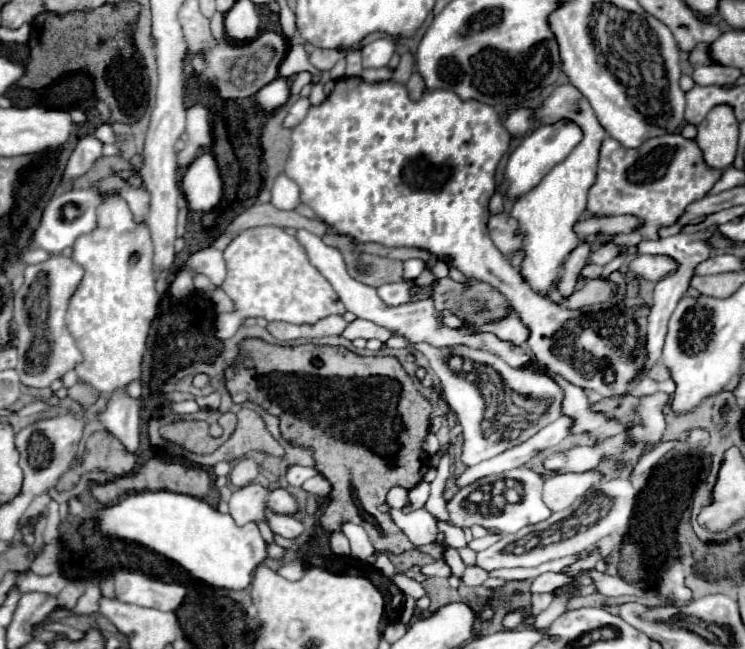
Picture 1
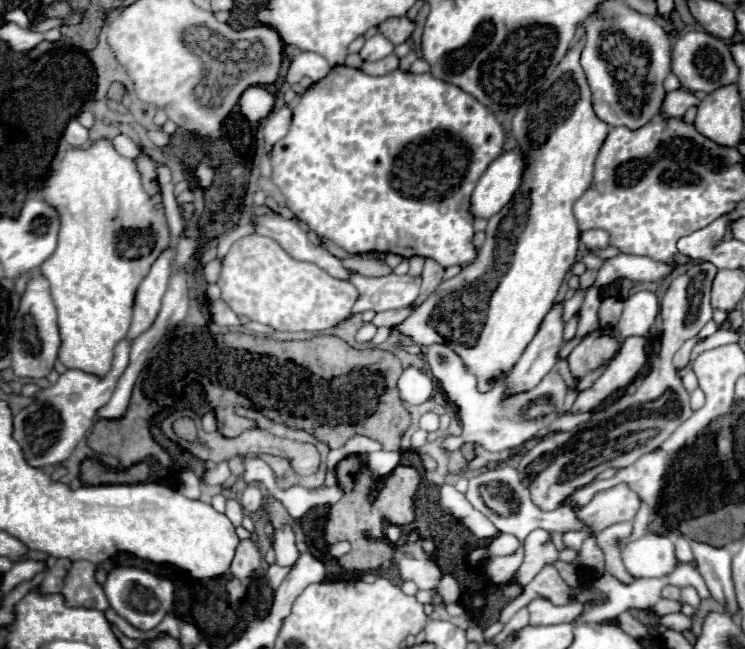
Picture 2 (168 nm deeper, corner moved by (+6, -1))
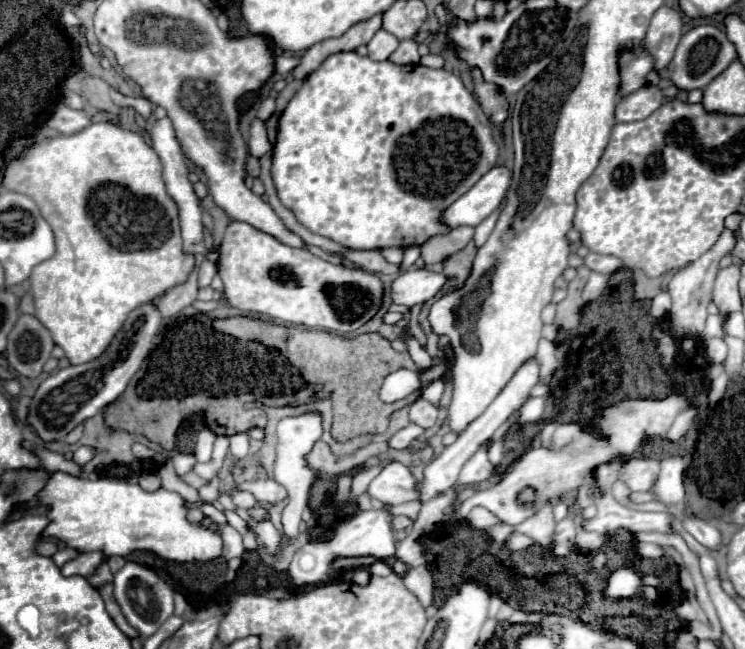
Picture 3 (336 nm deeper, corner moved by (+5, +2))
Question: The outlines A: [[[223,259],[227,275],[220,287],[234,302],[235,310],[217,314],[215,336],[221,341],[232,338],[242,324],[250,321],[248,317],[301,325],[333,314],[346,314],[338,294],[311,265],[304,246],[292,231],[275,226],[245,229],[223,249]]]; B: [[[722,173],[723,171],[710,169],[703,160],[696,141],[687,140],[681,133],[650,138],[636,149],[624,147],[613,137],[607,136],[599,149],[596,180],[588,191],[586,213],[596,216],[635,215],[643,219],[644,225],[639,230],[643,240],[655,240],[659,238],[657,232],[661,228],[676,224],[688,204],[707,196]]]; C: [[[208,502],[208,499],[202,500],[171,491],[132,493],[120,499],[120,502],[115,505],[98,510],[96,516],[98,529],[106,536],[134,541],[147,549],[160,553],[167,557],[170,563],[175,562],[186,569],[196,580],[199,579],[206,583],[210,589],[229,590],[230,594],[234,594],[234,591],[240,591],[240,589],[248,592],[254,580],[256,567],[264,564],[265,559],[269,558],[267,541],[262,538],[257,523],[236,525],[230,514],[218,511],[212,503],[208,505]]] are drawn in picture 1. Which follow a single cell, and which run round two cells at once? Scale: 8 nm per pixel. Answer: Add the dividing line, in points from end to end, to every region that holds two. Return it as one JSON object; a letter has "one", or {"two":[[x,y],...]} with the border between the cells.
{"A":"one","B":"one","C":"one"}

